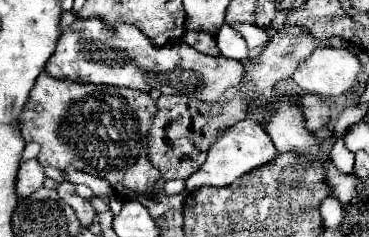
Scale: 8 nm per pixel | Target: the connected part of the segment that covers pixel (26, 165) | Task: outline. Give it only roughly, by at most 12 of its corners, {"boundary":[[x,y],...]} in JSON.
{"boundary":[[36,160],[22,162],[18,194],[22,198],[44,186],[44,168]]}

